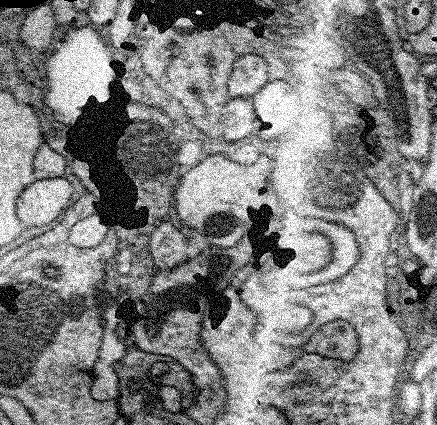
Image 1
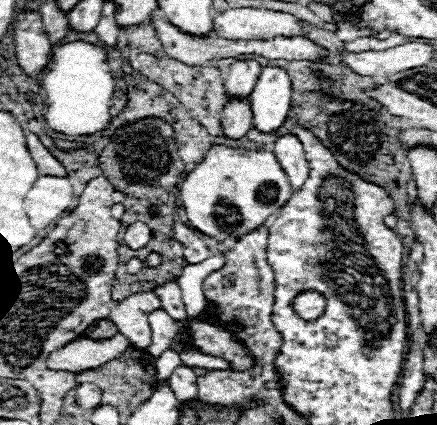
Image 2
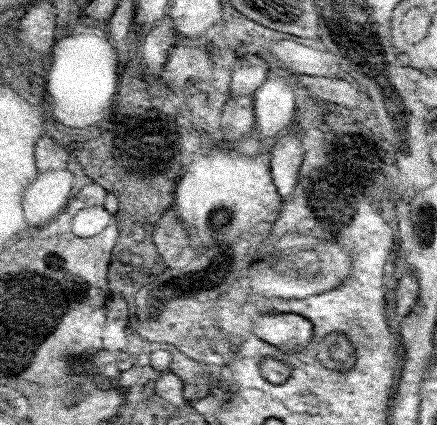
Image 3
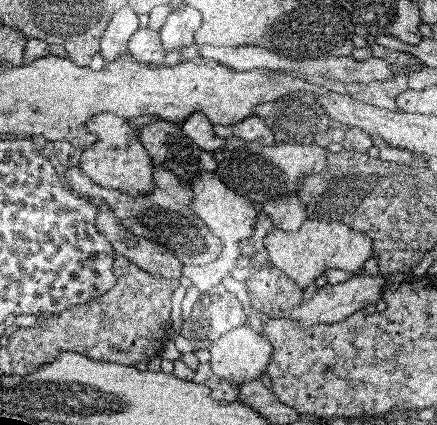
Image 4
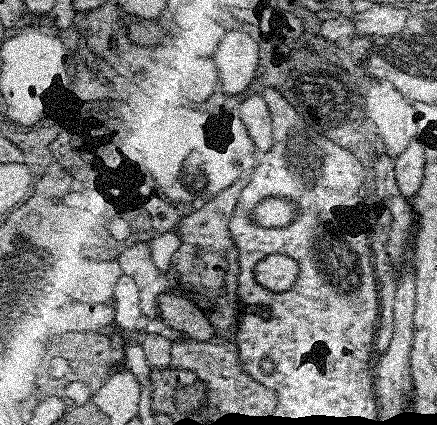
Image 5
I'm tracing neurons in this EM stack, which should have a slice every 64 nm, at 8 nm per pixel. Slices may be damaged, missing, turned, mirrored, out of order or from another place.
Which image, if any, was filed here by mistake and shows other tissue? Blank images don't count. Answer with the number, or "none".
4

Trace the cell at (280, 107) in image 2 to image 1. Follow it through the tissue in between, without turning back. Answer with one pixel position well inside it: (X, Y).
(274, 109)

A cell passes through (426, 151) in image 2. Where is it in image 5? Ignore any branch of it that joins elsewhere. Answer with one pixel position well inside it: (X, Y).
(396, 118)

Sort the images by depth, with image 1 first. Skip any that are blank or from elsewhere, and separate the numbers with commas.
1, 3, 5, 2

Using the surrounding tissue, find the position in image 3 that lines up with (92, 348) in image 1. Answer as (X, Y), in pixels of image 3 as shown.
(95, 337)

